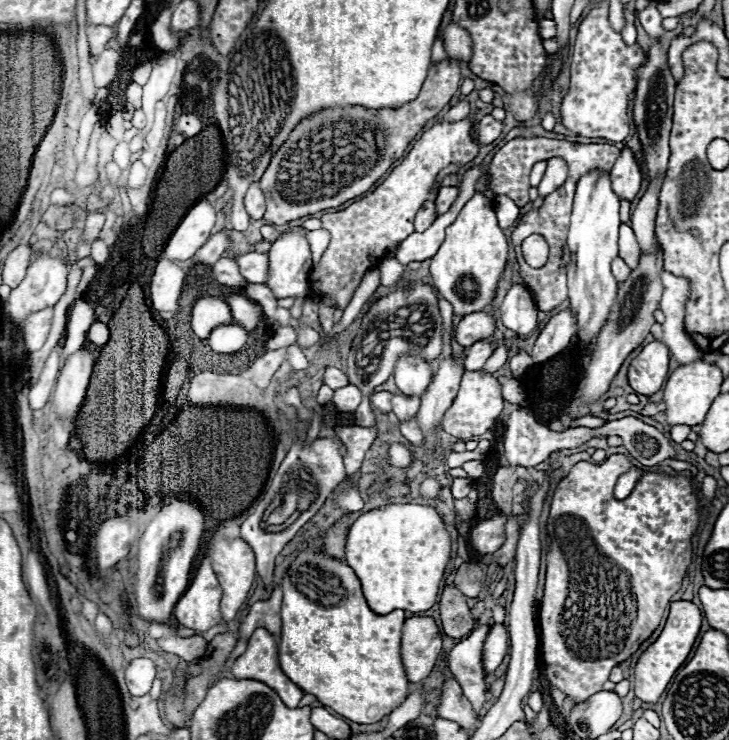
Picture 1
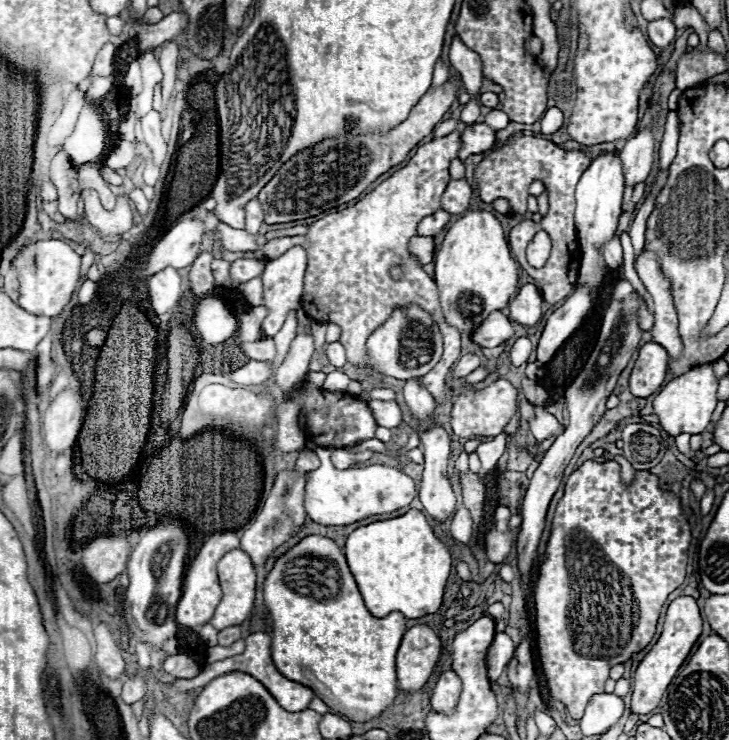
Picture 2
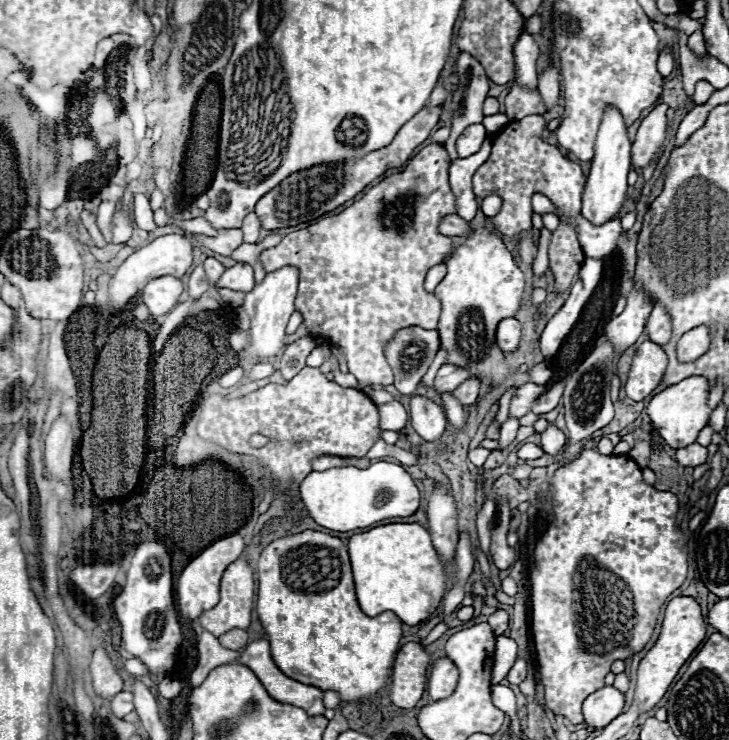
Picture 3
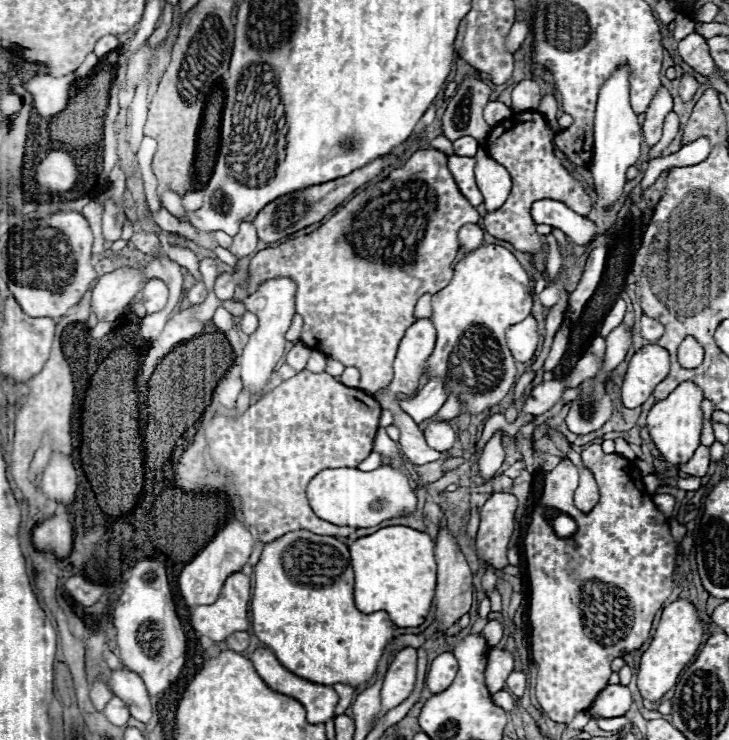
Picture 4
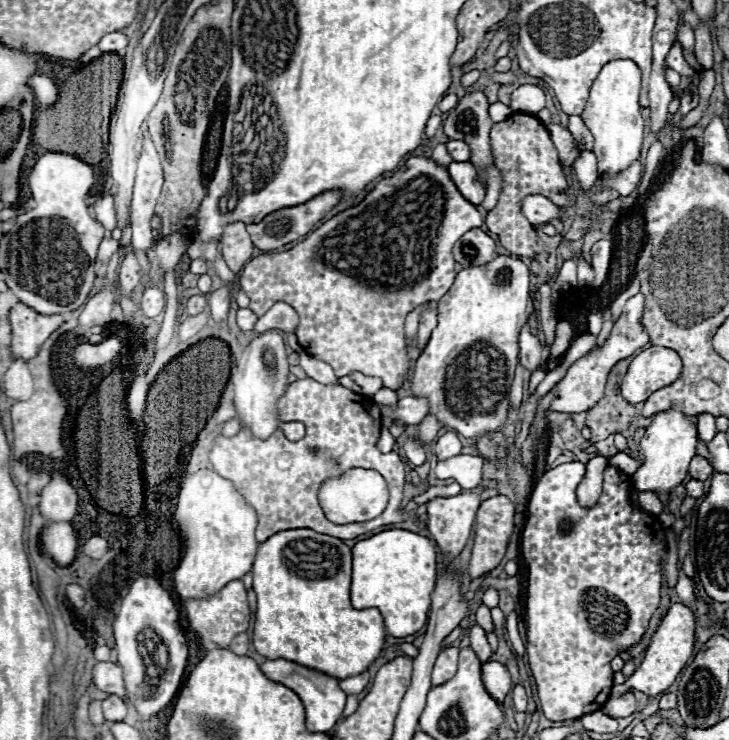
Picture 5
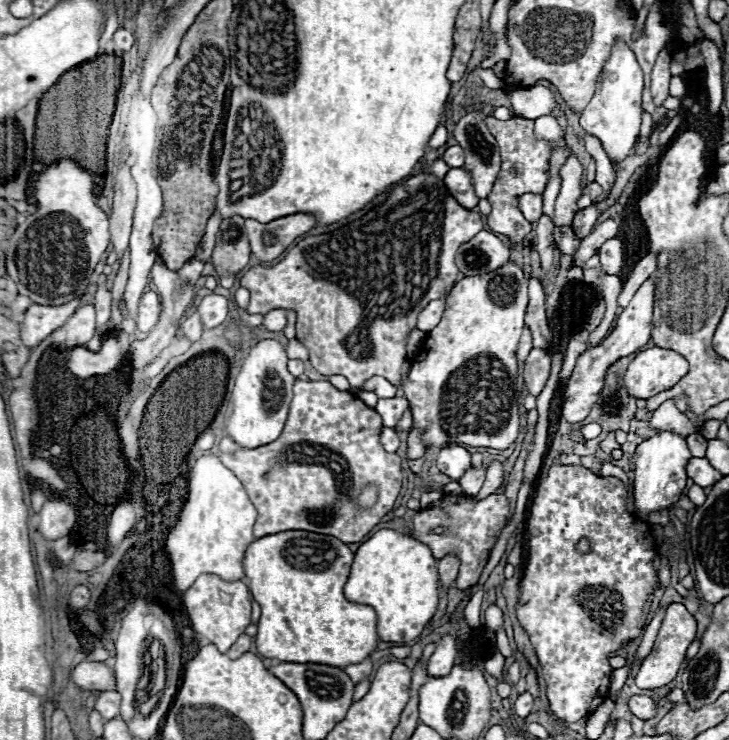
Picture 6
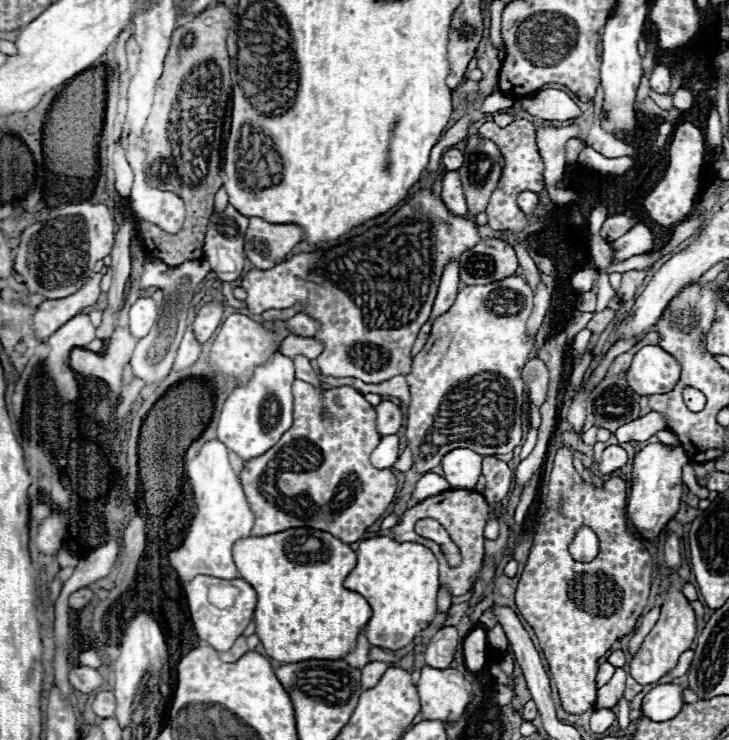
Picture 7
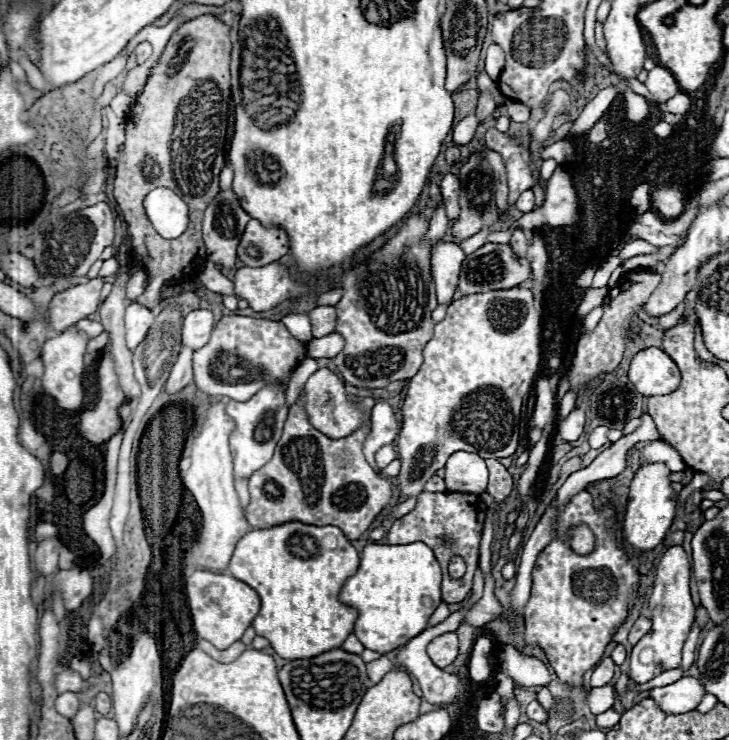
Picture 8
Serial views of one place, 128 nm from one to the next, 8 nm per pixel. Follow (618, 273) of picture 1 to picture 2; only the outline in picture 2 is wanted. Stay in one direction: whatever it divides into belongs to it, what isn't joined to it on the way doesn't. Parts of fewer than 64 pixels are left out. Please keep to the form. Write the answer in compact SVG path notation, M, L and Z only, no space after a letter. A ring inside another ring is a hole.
M616 232L606 244L602 244L600 248L602 252L602 258L604 262L610 266L610 268L620 268L622 266L622 246L620 246L620 234Z

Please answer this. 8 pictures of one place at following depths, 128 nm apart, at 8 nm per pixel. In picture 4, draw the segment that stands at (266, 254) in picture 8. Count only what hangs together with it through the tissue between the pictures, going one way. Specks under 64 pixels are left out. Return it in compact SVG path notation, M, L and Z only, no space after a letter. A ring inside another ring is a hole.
M390 154L386 158L370 162L368 166L364 166L360 170L354 170L352 174L348 174L344 178L336 178L336 180L330 180L330 182L324 182L324 184L316 184L316 186L310 186L310 188L306 188L302 192L294 192L294 194L288 194L288 196L282 196L282 198L270 202L264 210L260 210L260 214L254 220L258 238L262 242L280 242L282 238L320 222L330 210L334 210L338 204L342 204L356 188L360 188L362 184L366 184L368 180L378 176L386 166L394 164L396 160L398 160L398 156Z

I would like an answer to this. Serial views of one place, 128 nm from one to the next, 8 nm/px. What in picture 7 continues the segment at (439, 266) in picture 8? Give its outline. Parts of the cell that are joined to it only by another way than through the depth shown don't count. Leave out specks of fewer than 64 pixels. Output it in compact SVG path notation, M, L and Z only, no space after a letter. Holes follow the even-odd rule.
M450 260L450 264L446 264L446 268L442 272L438 296L434 300L430 318L438 318L440 314L444 314L454 304L456 294L458 294L458 260Z

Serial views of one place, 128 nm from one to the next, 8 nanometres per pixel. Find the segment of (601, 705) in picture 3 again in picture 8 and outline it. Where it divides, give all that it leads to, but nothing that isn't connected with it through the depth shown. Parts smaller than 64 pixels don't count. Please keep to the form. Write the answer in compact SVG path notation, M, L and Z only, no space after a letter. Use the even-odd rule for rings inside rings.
M682 676L670 686L652 688L650 698L654 698L666 714L686 714L696 710L704 694L706 690L702 688L702 682L698 678Z

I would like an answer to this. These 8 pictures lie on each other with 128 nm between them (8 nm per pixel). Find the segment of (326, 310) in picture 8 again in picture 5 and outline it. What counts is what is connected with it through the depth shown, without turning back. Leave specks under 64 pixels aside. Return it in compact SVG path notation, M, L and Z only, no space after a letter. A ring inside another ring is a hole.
M276 302L264 316L258 318L256 326L254 326L254 332L266 332L270 328L276 328L276 330L282 330L282 332L290 332L294 330L298 324L298 318L296 318L296 312L284 304L284 302Z

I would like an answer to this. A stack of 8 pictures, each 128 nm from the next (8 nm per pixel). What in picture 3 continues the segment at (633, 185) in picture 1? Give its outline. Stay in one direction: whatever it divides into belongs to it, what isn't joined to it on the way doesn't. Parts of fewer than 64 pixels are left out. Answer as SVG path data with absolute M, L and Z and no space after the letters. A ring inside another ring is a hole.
M656 104L650 114L642 120L636 140L632 144L632 166L634 168L644 168L654 152L660 148L664 142L664 132L666 132L666 113L670 107L668 104Z

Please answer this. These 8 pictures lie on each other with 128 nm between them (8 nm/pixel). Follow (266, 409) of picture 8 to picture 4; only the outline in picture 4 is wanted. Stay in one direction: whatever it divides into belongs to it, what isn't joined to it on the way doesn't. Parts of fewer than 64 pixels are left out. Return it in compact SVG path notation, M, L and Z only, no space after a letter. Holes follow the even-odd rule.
M274 278L274 280L264 282L252 296L242 300L246 310L254 312L260 320L258 330L254 334L250 334L244 354L240 356L242 384L244 384L244 388L250 390L250 394L254 398L260 398L264 394L264 388L270 382L276 364L284 358L284 350L286 350L284 334L294 316L294 294L296 294L296 284L290 278Z

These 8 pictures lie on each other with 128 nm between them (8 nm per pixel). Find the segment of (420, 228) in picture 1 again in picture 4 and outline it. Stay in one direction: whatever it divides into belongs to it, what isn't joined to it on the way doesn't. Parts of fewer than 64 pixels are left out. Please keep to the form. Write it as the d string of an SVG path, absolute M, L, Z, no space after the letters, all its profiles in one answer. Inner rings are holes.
M476 224L462 226L460 232L458 232L458 242L460 242L464 254L474 252L474 248L480 248L480 246L484 244L484 232L482 232L482 228L476 226Z

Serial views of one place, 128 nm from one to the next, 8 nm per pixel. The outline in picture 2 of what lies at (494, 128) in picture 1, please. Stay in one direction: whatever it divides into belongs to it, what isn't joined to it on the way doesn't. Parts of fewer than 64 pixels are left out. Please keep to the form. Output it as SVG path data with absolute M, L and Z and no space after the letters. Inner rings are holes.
M468 124L460 134L460 138L462 138L462 148L458 152L458 158L466 160L472 154L490 150L496 142L496 132L488 124Z

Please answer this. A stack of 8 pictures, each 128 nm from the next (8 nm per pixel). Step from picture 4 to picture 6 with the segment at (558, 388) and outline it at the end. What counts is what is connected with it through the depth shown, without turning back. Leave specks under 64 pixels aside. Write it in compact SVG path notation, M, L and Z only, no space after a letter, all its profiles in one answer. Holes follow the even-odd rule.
M646 280L640 290L634 294L632 302L624 308L624 312L618 316L614 330L608 334L608 338L604 338L598 346L586 350L580 358L578 364L566 384L566 398L562 404L562 414L566 414L566 420L570 424L578 424L582 422L592 406L598 400L600 390L604 388L604 374L606 370L620 358L634 354L636 350L640 350L648 340L650 340L650 332L652 332L652 310L654 310L654 280Z

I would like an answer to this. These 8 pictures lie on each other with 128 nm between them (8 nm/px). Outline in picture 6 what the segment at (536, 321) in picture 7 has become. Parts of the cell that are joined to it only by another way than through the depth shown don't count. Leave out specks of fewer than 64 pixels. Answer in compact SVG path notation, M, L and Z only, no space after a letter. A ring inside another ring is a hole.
M526 326L524 328L524 332L522 332L522 338L520 338L520 344L518 344L518 360L520 362L524 362L526 360L526 356L528 356L528 352L530 352L530 348L532 348L532 332L530 332L530 328Z

